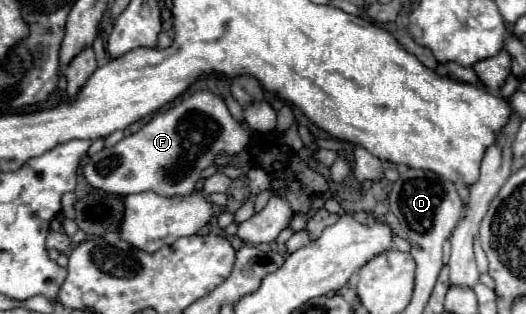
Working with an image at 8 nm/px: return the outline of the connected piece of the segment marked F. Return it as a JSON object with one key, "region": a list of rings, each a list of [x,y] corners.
{"region":[[[197,90],[167,112],[159,112],[139,132],[91,156],[83,174],[93,188],[113,194],[155,192],[163,198],[185,198],[201,180],[201,170],[213,164],[215,154],[239,154],[249,140],[249,130],[233,120],[223,98],[209,90]]]}

